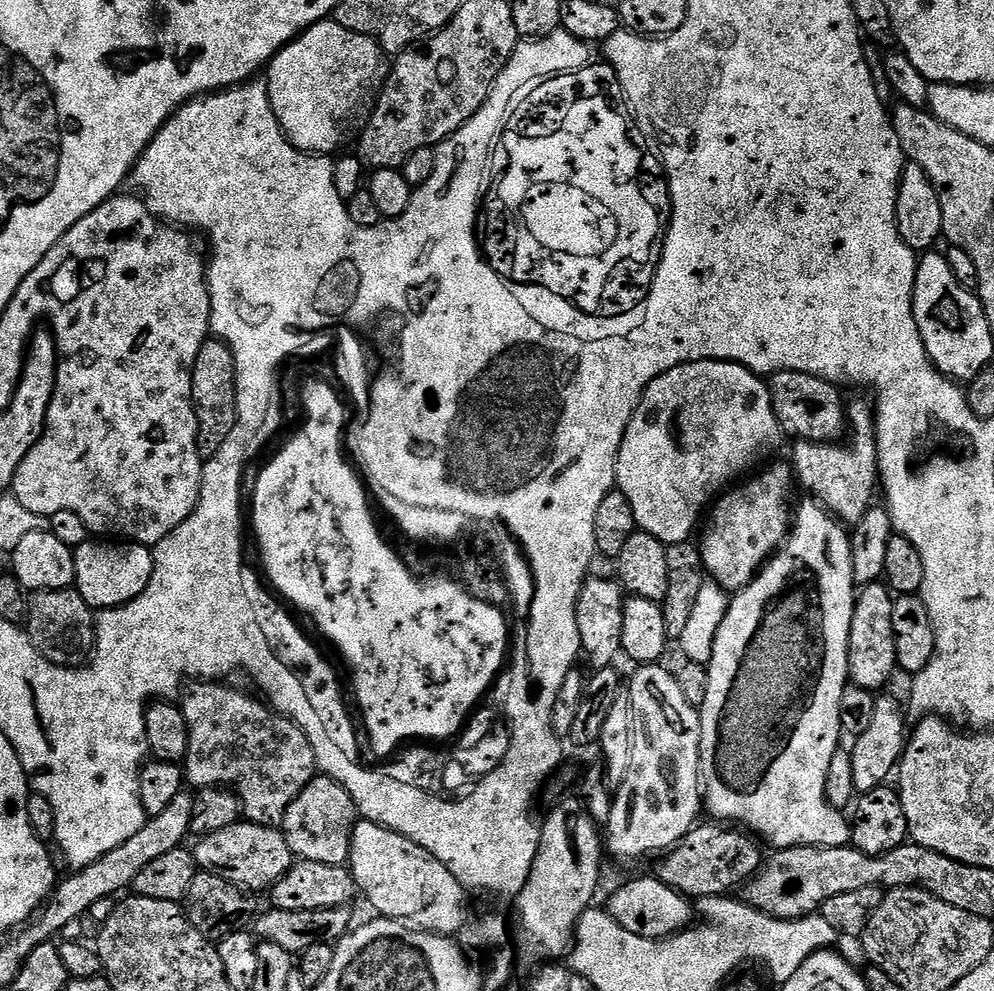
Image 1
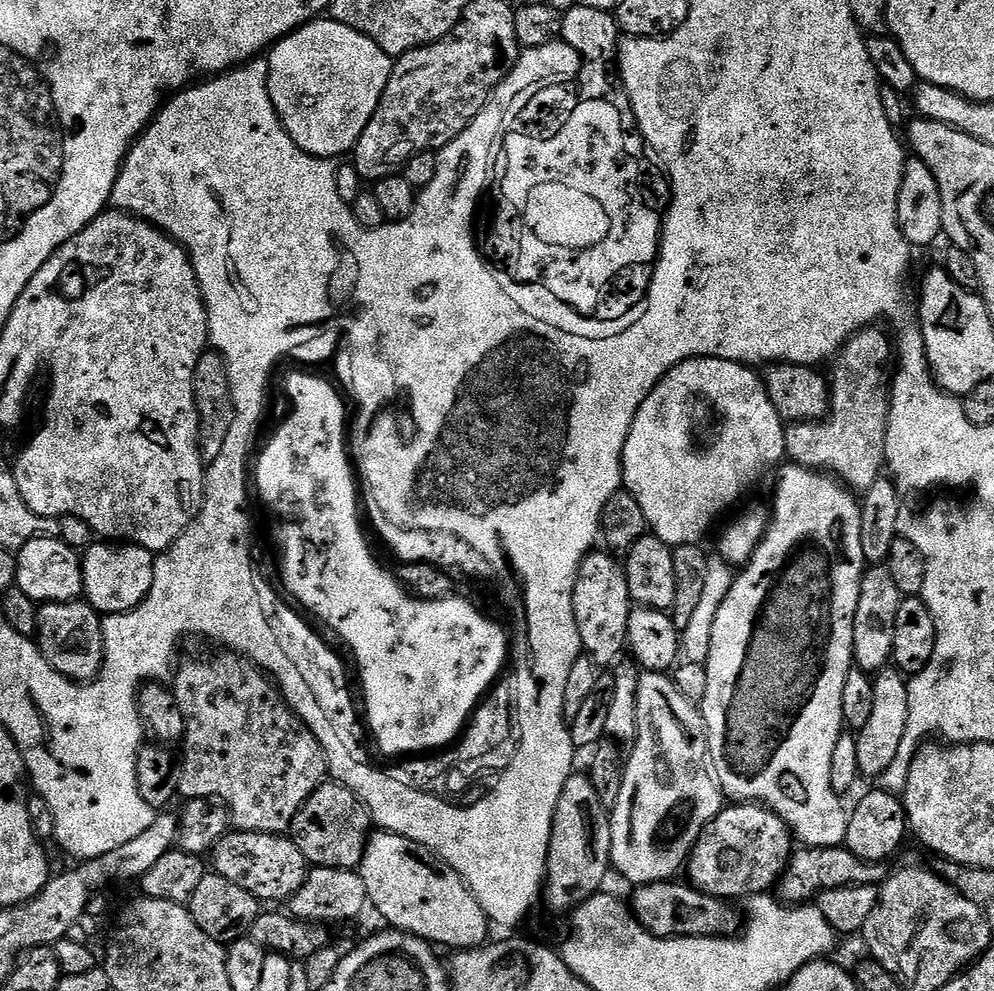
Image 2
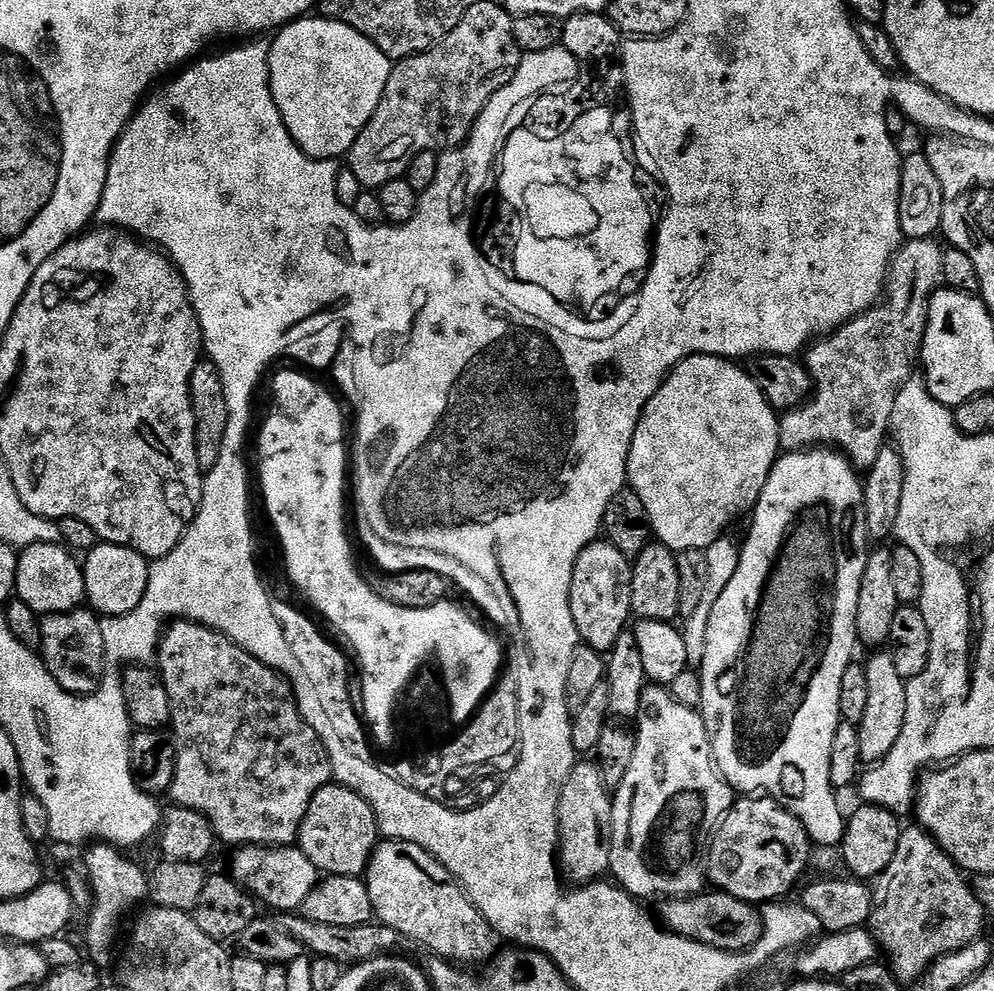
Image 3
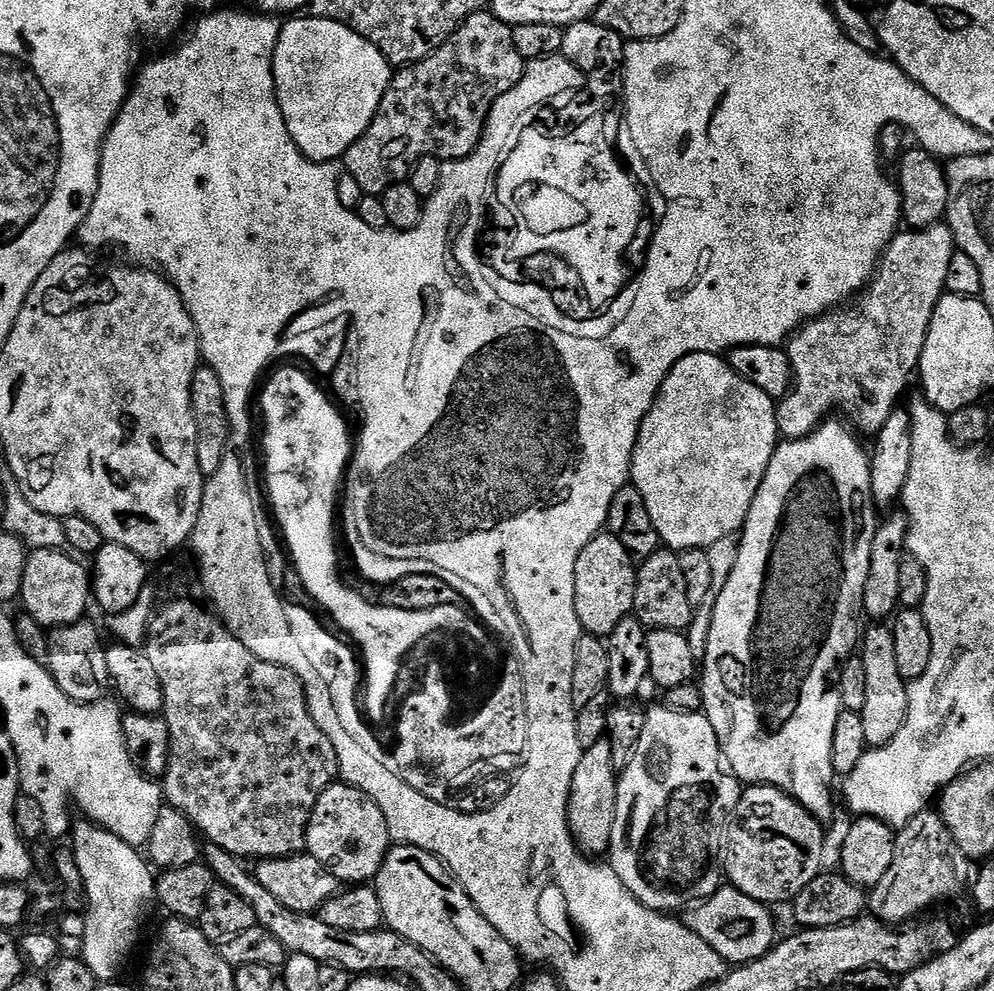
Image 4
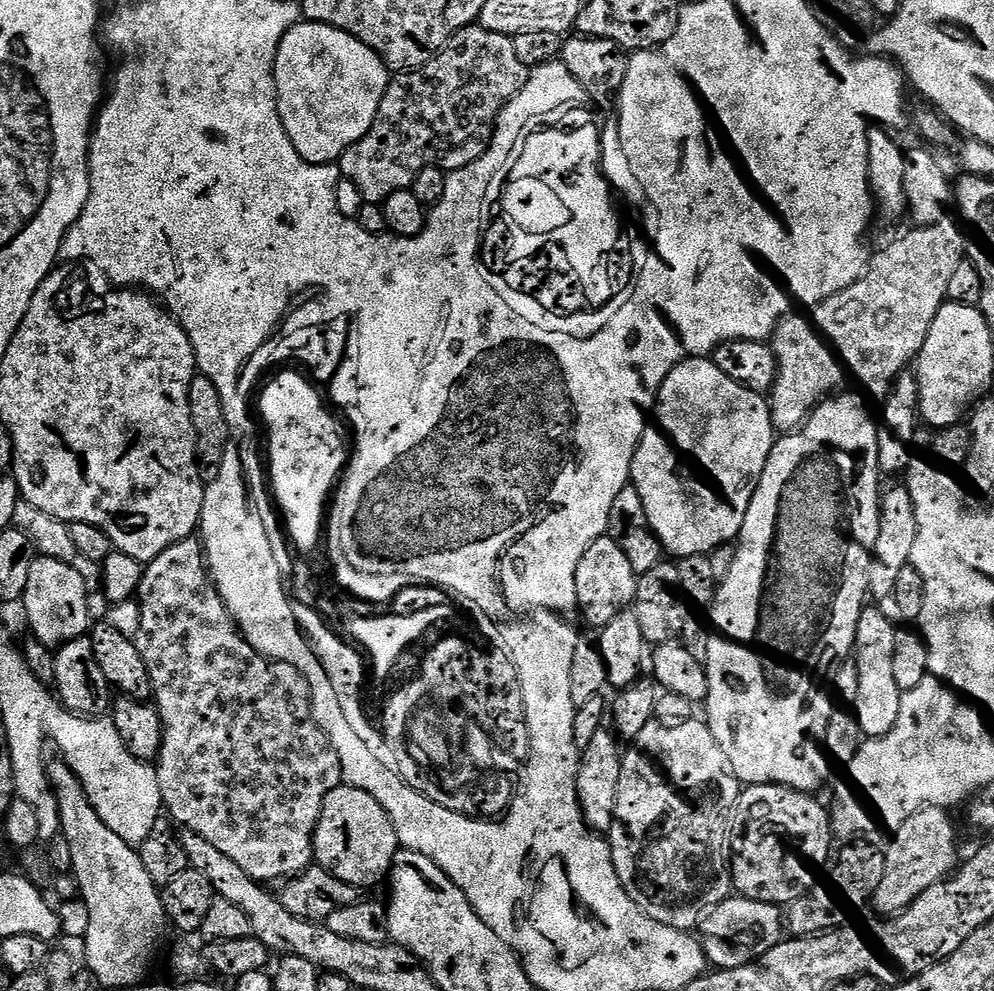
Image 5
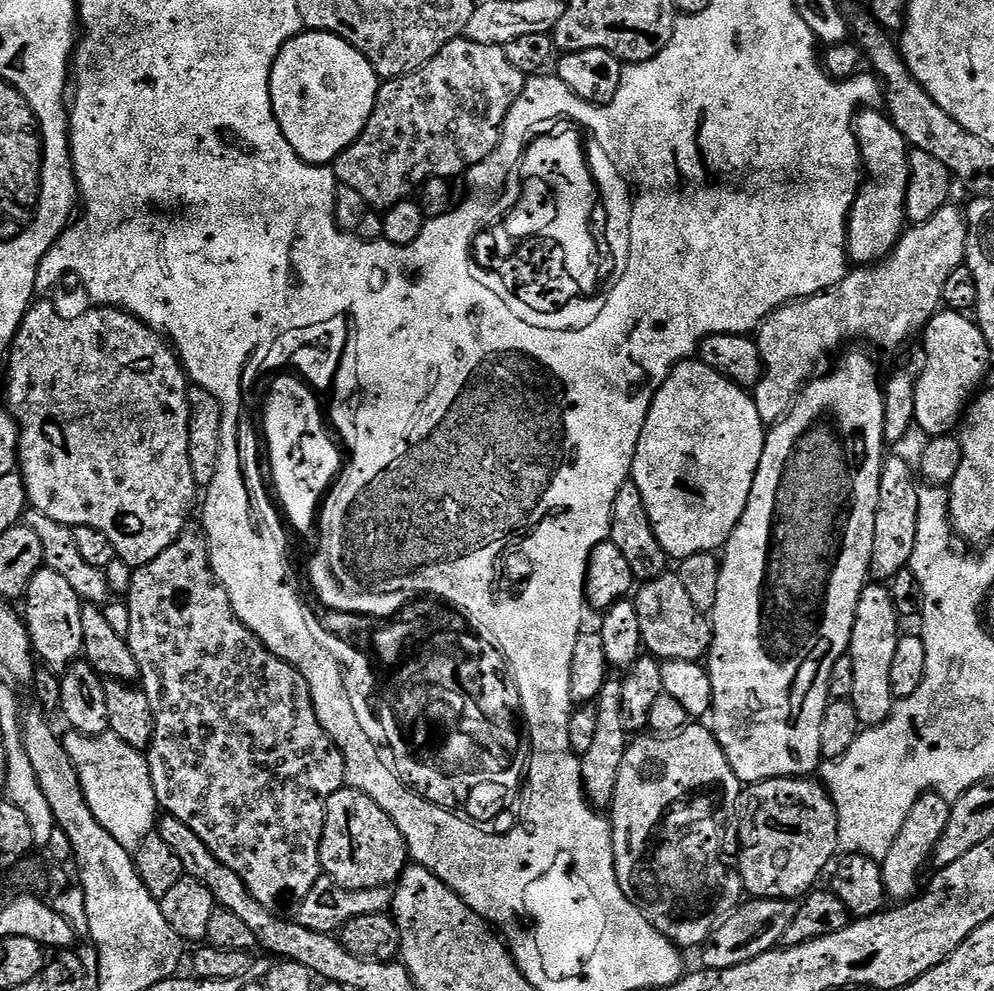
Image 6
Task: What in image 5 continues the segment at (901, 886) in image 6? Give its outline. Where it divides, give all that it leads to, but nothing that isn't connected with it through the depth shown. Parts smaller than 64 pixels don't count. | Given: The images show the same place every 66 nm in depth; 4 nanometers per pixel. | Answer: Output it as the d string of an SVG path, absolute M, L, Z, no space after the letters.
M931 806L920 808L891 837L892 845L884 852L886 870L882 874L882 886L872 896L871 903L881 917L895 916L912 905L926 889L943 884L958 867L956 860L956 828L947 811Z

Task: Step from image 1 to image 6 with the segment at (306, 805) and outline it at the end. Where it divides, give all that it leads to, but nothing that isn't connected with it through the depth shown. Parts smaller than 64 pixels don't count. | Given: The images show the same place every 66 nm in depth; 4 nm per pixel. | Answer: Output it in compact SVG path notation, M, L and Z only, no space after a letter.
M345 786L328 799L320 843L323 875L350 890L370 890L395 885L409 863L410 853L404 835L369 793Z

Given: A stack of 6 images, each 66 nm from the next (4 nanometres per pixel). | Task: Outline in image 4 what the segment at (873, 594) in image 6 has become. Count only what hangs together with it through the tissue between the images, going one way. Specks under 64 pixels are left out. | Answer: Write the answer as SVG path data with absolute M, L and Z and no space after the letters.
M872 626L869 632L867 629L858 655L866 666L866 706L862 706L860 711L862 727L868 747L881 748L894 738L894 734L898 734L898 730L902 730L908 717L908 684L902 674L898 674L891 627Z

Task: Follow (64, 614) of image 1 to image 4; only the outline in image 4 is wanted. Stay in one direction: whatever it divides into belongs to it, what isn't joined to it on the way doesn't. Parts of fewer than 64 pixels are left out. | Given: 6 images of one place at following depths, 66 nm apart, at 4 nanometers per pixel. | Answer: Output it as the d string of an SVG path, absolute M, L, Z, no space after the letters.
M85 618L76 624L67 624L61 628L53 628L48 632L50 654L46 665L54 682L65 692L69 700L77 700L79 704L94 704L103 700L110 692L110 677L106 666L106 643L100 632Z

